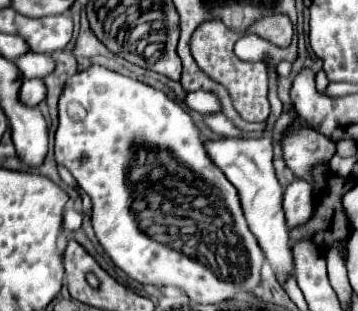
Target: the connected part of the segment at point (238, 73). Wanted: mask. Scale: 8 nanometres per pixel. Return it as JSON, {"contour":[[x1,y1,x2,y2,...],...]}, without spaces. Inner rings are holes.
{"contour":[[221,18,205,20,191,36,191,54,199,68,215,82,223,84,231,96,233,108,247,122,265,122,269,116,269,100,267,100,267,68,263,62,245,62,239,60,233,52,233,44,241,38,241,32,229,30]]}

